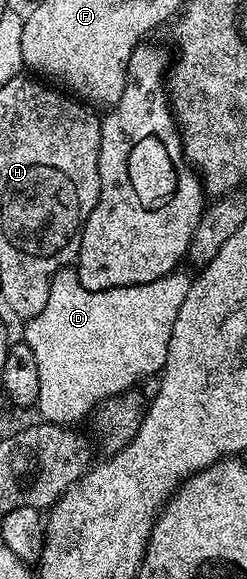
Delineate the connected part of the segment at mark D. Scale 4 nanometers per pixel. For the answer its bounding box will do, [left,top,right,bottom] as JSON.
[23,270,192,425]

